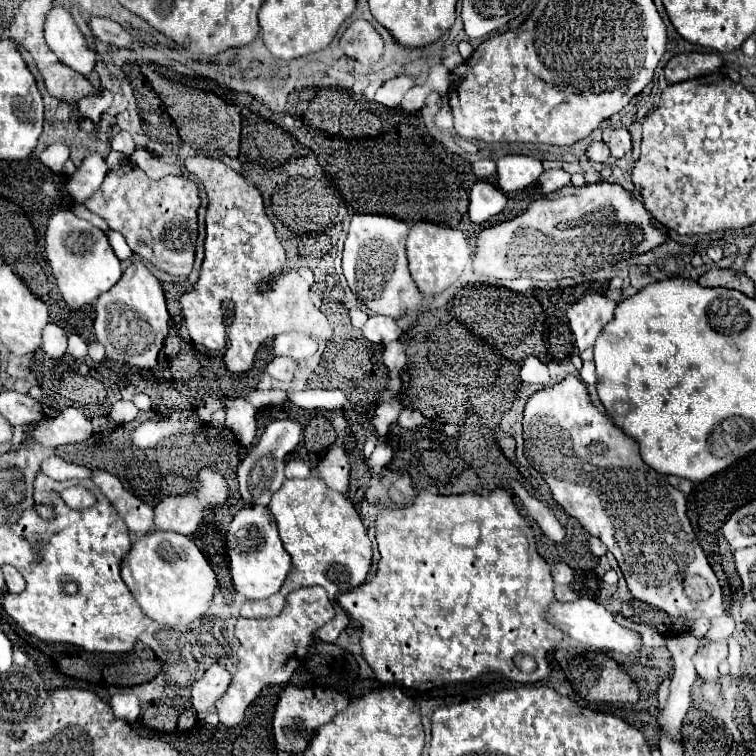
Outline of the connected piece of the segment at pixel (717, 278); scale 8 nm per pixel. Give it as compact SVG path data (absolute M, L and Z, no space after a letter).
M709 270L707 274L703 274L699 278L699 284L701 286L707 286L707 288L715 288L715 286L723 286L723 288L731 288L731 290L739 290L743 292L745 296L753 298L755 292L751 292L753 288L753 282L743 274L743 272L735 272L735 270Z

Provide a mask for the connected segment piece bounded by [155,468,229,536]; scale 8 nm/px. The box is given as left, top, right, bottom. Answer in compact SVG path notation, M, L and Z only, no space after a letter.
M203 468L197 476L197 484L187 494L179 496L164 496L161 502L155 506L155 530L173 530L185 536L191 536L197 532L197 528L203 524L203 520L215 510L223 508L229 498L227 482L219 472L210 468Z

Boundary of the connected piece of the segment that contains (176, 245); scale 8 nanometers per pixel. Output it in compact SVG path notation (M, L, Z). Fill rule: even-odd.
M125 160L121 168L107 174L99 190L87 198L85 206L101 216L111 230L121 232L133 254L141 260L173 276L187 278L191 274L197 240L197 210L201 206L199 188L191 178L165 176L151 180L137 164Z

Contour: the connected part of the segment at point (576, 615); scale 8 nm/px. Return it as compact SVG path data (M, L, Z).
M579 598L575 602L559 602L555 600L549 608L547 608L547 620L559 628L563 634L567 634L569 638L595 646L595 648L605 648L605 650L613 650L613 652L621 652L625 656L629 654L637 654L637 648L641 646L641 638L639 634L619 626L613 618L611 612L605 610L603 604L591 600L591 598Z

